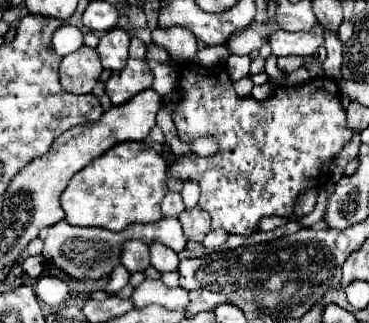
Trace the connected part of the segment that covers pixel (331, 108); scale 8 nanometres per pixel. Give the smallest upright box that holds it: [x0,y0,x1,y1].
[169,62,353,236]

